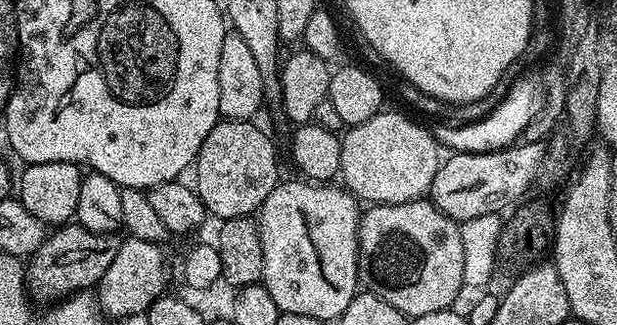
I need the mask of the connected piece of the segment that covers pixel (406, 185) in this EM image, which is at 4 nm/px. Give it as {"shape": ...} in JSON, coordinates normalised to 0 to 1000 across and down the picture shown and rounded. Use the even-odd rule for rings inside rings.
{"shape":[[[616,342],[603,366],[559,400],[551,465],[553,566],[587,625],[640,631],[676,618],[695,597],[713,505],[713,449],[692,388],[663,372],[652,348],[626,345]]]}

